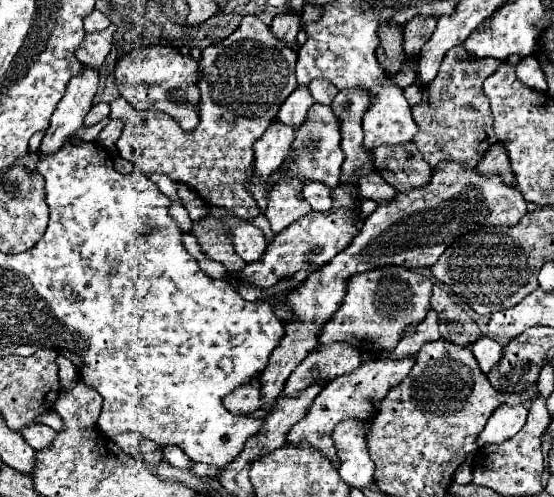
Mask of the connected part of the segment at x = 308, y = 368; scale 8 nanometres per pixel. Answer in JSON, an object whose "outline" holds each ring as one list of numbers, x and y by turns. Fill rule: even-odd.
{"outline":[[346,342,328,344,318,354,308,354,296,366,296,370,286,380,282,394,290,398,290,396,306,390,312,384,334,380,336,376,350,374,358,366,360,366,360,362,358,362,358,350,356,348,352,348]]}

